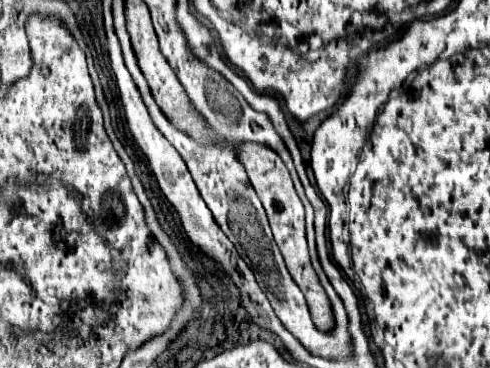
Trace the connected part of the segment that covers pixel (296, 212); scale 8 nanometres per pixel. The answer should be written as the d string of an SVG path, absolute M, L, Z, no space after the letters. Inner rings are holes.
M231 143L231 147L235 147L235 153L237 153L239 161L243 163L243 167L249 175L249 181L267 211L275 243L279 245L279 251L285 259L285 265L289 269L293 281L299 285L299 289L303 291L303 295L307 299L315 327L323 333L331 333L335 329L331 301L329 301L329 297L327 297L323 285L319 283L319 277L311 265L307 239L305 239L305 209L303 209L301 199L295 193L295 187L293 187L293 181L291 181L291 175L287 171L285 163L281 161L281 157L277 153L273 153L273 149L269 149L267 145L261 145L261 143L235 143L235 145Z

